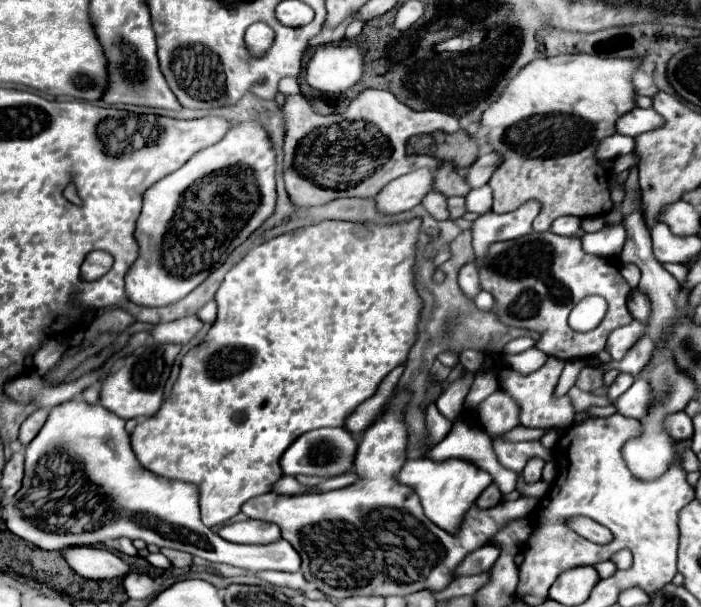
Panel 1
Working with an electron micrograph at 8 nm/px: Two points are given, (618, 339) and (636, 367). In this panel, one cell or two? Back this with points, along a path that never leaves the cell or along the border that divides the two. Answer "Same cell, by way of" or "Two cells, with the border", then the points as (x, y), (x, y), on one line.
Two cells, with the border (612, 360), (621, 361), (626, 356), (626, 353), (629, 352), (629, 350), (633, 348), (633, 346), (637, 344), (637, 342), (644, 335), (647, 334)

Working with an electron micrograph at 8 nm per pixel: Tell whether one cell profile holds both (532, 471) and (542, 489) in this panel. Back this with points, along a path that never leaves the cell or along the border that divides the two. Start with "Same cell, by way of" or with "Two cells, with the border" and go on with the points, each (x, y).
Two cells, with the border (522, 473), (524, 479), (528, 483), (538, 482), (542, 479)

